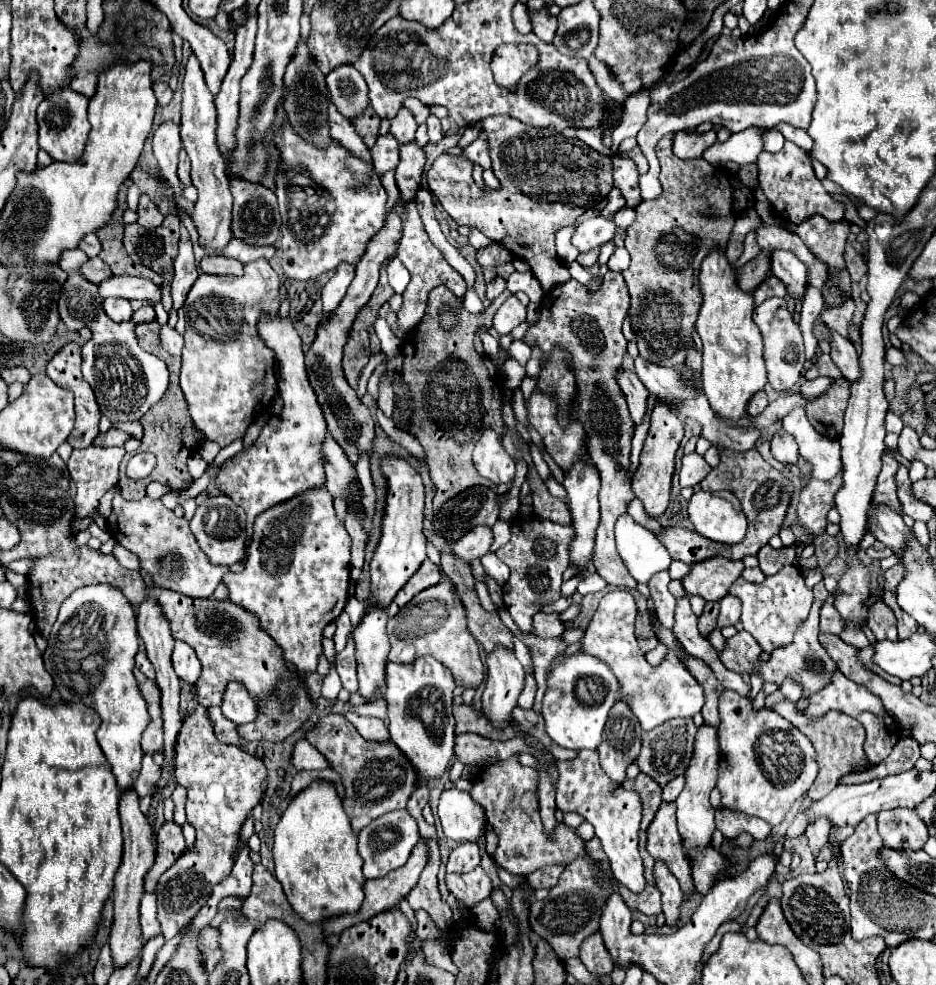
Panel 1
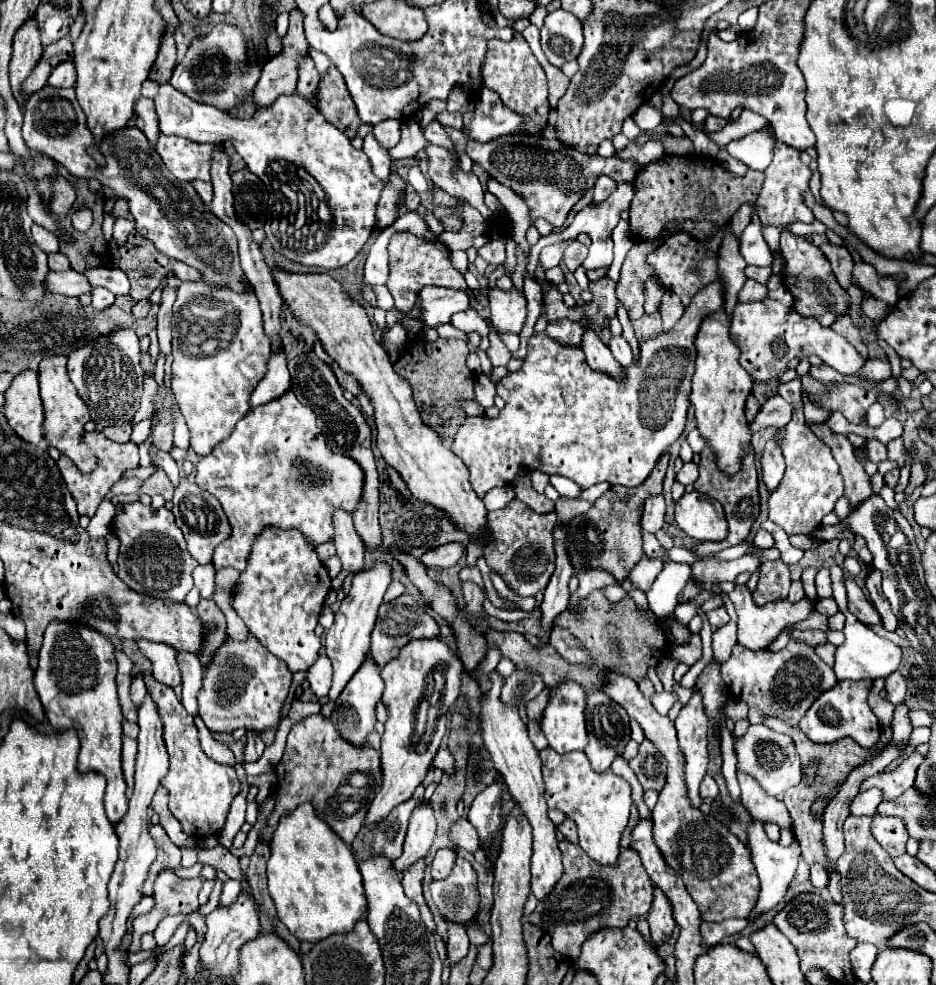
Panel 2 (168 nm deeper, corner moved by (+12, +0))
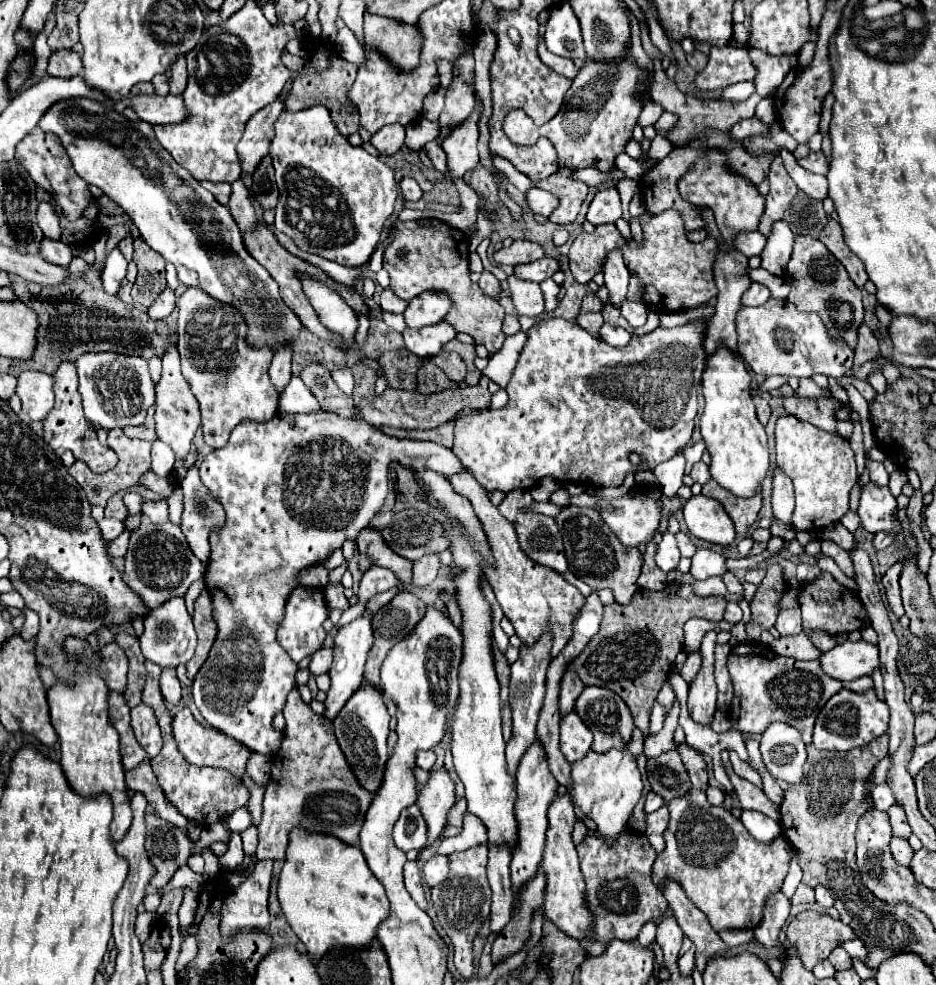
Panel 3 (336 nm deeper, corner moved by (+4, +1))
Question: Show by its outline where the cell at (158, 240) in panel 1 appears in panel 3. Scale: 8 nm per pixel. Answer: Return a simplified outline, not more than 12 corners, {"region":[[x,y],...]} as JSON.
{"region":[[133,226],[135,304],[151,306],[165,290],[165,260]]}

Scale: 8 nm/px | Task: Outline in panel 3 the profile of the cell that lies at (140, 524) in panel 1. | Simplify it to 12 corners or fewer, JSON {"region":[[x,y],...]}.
{"region":[[141,514],[123,580],[159,608],[183,598],[205,564],[179,524]]}

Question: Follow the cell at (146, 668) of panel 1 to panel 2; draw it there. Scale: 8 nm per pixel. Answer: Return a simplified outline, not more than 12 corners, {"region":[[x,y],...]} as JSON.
{"region":[[135,677],[131,683],[131,701],[141,705],[147,689],[143,677]]}

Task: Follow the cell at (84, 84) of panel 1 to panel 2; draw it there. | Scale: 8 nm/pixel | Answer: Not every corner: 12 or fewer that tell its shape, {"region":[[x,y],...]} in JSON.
{"region":[[63,61],[51,71],[47,83],[57,89],[75,85],[73,61]]}

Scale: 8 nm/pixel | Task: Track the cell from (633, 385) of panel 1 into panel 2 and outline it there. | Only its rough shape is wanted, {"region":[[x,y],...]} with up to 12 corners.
{"region":[[585,329],[581,349],[591,369],[621,379],[621,365],[593,329]]}

